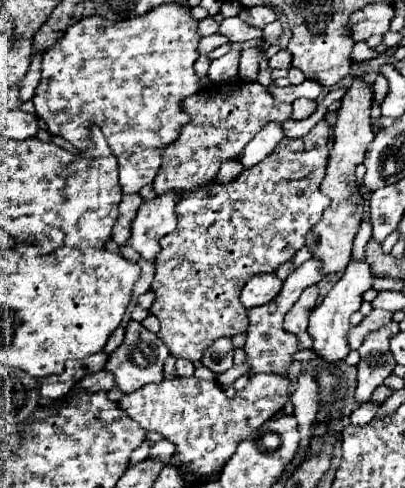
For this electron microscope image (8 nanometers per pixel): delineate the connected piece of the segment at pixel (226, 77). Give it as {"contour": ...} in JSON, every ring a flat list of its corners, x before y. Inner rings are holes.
{"contour":[[230,51,230,53,214,59,214,61,210,63,208,77,210,77,214,83,234,81,234,79,238,77,238,57,240,57,240,51]]}

